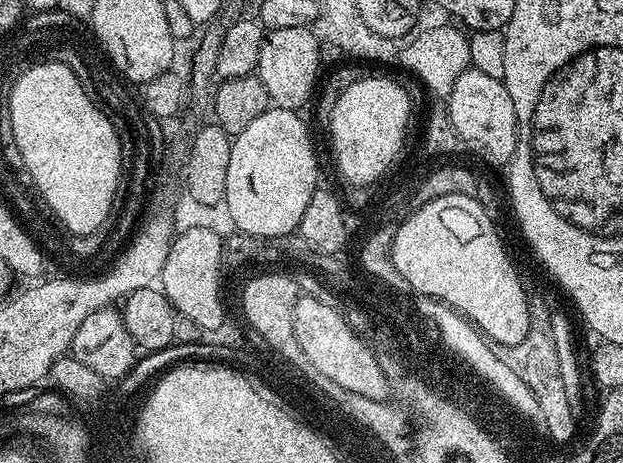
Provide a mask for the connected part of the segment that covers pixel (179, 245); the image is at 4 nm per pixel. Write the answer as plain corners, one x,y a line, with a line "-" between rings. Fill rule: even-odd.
210,227
179,230
166,248
160,290
179,316
196,321
203,332
217,332
227,322
222,308
223,236

